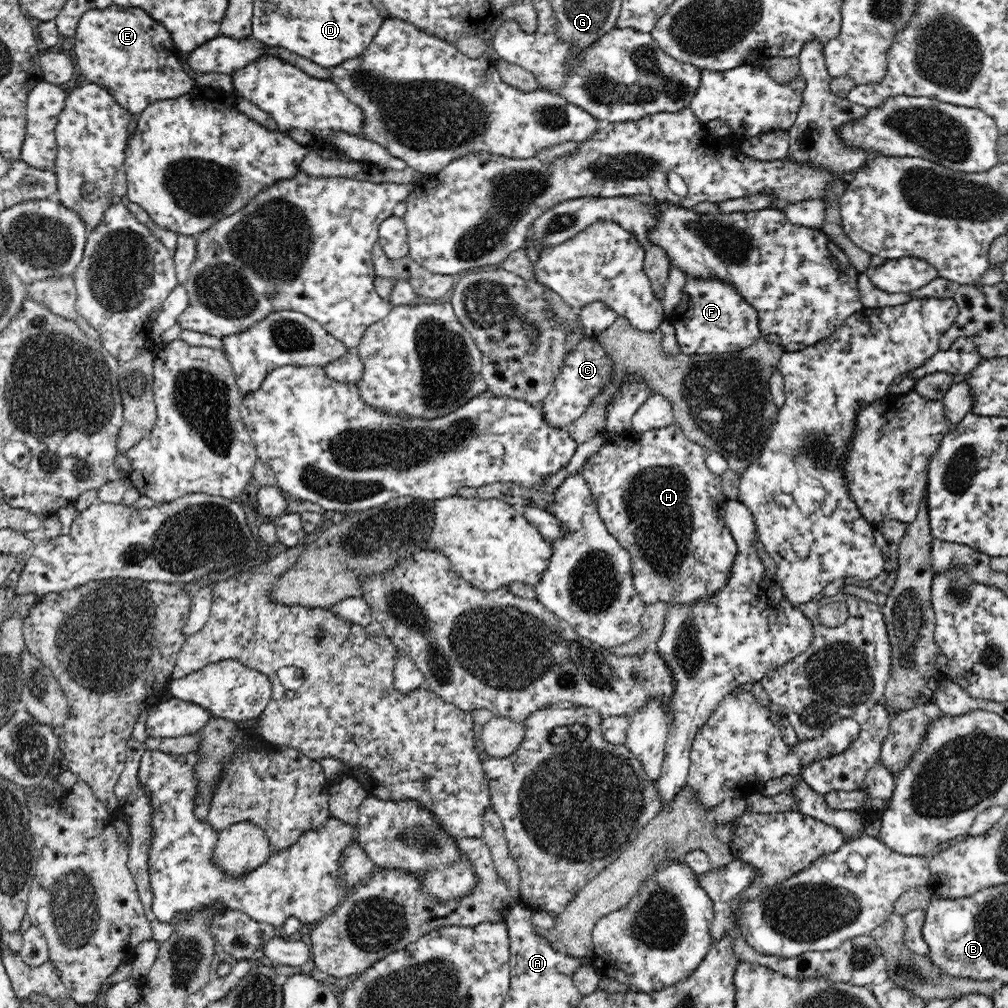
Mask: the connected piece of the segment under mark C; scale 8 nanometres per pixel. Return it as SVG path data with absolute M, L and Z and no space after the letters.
M585 336L572 352L566 353L566 362L542 402L542 413L548 425L552 425L553 428L564 429L576 418L580 418L590 406L590 402L610 385L614 371L613 361L606 355L604 347L597 342L595 336L589 337Z

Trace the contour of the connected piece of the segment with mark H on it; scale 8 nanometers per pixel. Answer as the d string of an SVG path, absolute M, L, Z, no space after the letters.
M676 423L666 427L638 434L632 430L626 430L612 437L606 436L607 444L600 446L600 450L594 452L594 456L588 458L588 462L584 462L584 470L582 470L581 475L585 478L586 484L594 495L600 518L603 520L609 533L613 534L619 545L630 554L632 582L642 602L646 605L654 602L663 602L669 606L676 606L676 604L684 606L684 604L694 604L694 602L706 600L706 598L714 596L716 592L720 592L720 588L724 586L724 582L728 580L731 574L730 566L734 564L734 556L737 554L738 545L736 545L736 541L734 541L734 537L732 537L732 533L730 533L725 521L724 507L728 501L723 488L720 487L721 477L718 474L714 474L705 463L707 451L697 443L690 441L684 435L682 428L677 426Z

